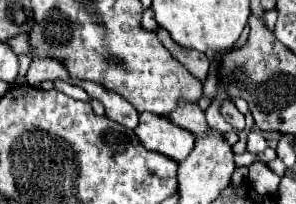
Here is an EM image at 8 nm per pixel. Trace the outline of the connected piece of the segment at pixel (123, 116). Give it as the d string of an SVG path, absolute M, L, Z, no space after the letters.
M83 81L83 85L79 85L79 87L85 89L89 93L89 97L93 97L93 99L103 103L105 117L109 117L115 123L125 125L127 129L135 129L137 127L139 113L127 99L119 97L117 93L111 93L109 89L103 89L101 85L95 85L93 81Z

